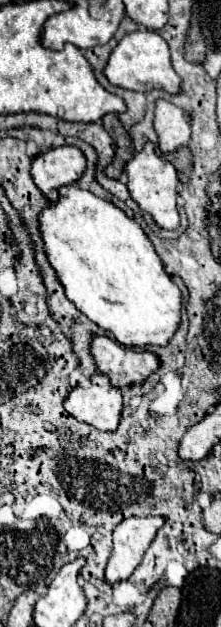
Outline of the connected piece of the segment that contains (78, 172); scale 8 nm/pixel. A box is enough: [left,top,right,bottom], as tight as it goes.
[31,145,85,197]

